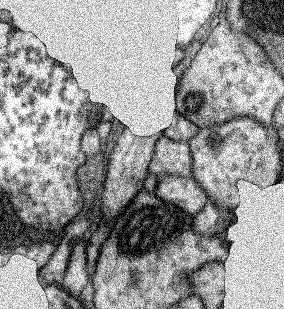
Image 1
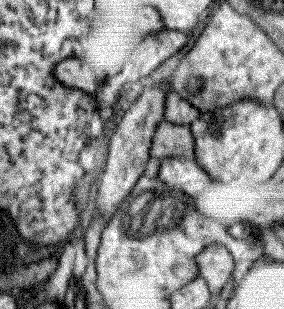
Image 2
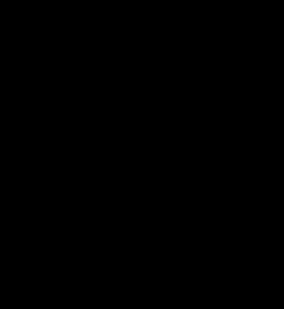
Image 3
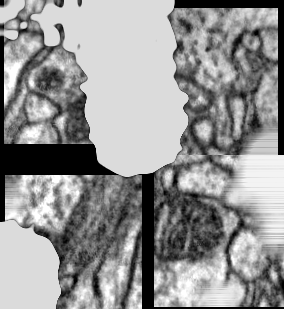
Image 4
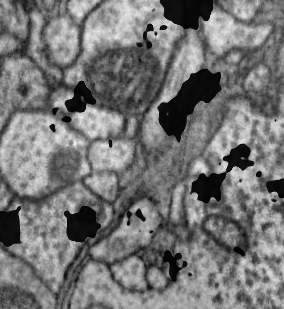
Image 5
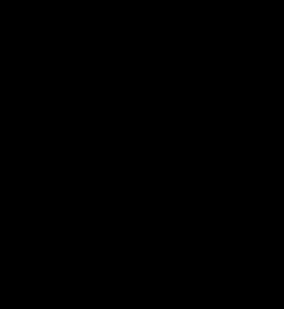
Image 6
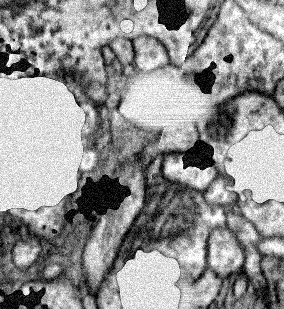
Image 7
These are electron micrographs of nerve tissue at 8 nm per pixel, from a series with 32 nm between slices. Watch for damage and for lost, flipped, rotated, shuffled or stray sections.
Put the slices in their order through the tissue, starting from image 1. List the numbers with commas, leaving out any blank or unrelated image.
1, 2, 7, 5, 4

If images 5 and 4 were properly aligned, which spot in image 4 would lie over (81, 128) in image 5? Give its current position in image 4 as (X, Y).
(217, 172)

